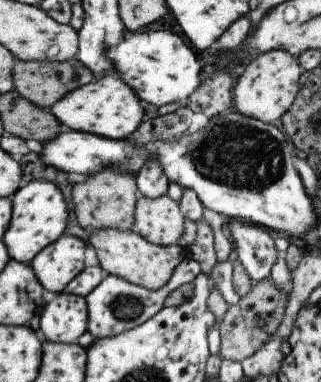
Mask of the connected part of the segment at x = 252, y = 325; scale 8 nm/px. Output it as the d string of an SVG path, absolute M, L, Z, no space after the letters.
M269 280L253 282L249 292L240 297L235 305L230 305L218 327L220 345L218 354L221 359L242 361L244 358L255 354L277 330L284 315L288 296L276 289Z

